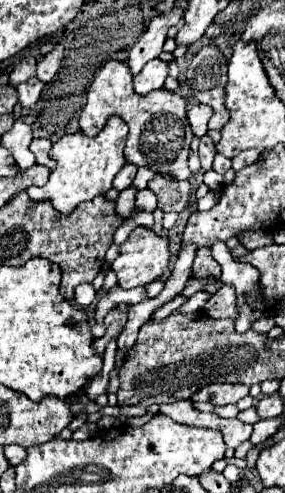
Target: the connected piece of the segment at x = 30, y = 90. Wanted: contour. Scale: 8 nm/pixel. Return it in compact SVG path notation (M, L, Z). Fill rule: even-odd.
M33 77L33 79L29 79L29 81L21 83L21 85L17 85L19 103L21 103L23 107L33 107L33 105L37 103L41 91L43 91L43 83L41 83L37 77Z

